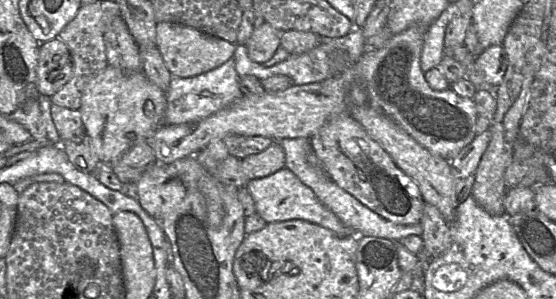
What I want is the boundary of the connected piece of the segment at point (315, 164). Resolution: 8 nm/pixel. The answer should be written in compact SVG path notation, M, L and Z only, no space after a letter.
M284 138L278 140L286 156L285 167L291 170L307 187L309 187L320 202L333 212L343 224L352 230L356 236L374 236L400 241L410 235L422 236L420 224L399 225L388 221L362 204L353 195L341 188L324 170L322 164L314 153L309 138Z

